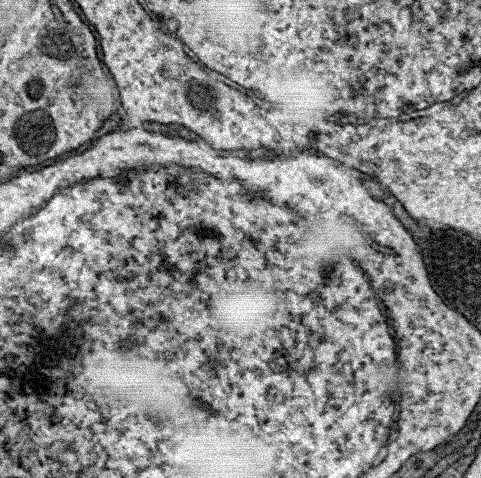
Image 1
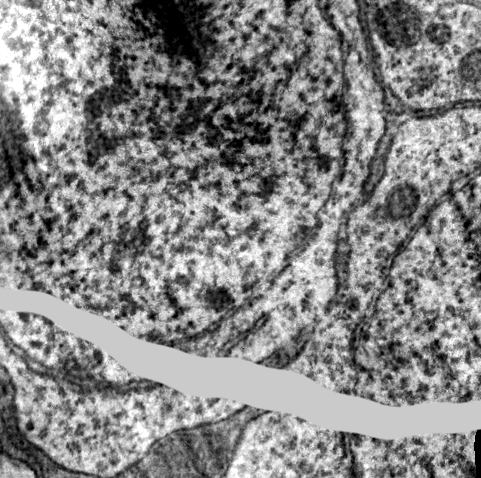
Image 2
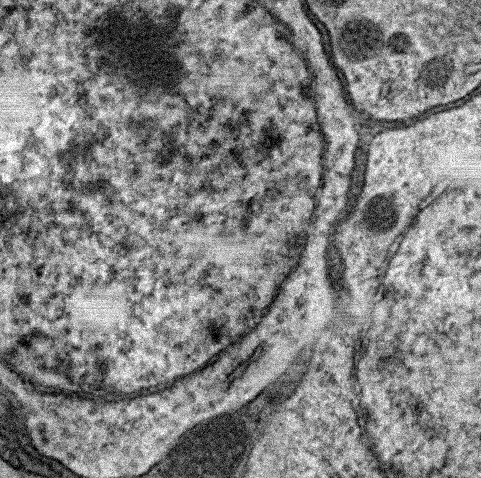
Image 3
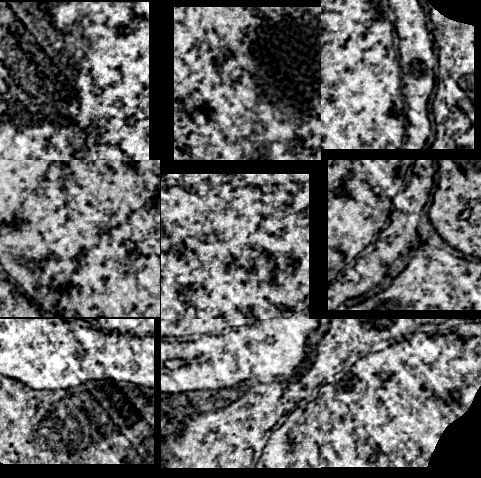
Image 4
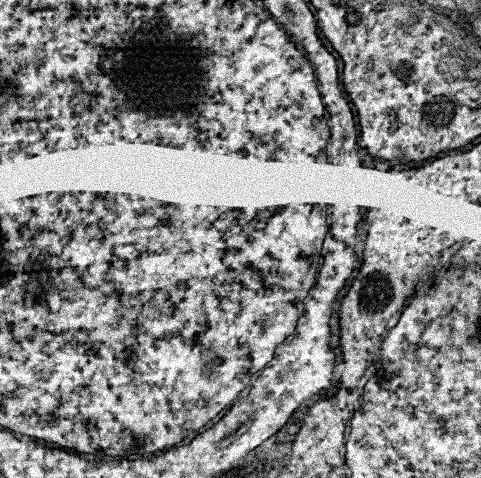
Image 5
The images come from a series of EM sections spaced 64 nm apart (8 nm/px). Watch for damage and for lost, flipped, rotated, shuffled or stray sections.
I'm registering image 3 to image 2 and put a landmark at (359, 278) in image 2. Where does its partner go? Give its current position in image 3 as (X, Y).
(352, 292)

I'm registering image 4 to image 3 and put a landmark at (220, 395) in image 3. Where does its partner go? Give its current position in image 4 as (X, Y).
(142, 368)

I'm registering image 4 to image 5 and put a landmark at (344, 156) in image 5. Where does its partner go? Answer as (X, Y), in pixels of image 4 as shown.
(405, 214)

